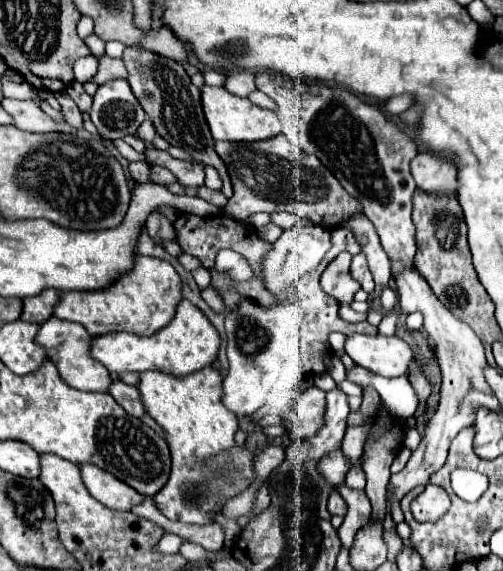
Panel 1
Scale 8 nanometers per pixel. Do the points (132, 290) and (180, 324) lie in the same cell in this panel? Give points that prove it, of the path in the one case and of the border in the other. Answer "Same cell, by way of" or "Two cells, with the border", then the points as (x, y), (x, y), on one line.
Two cells, with the border (121, 331), (144, 336), (158, 332), (158, 330), (161, 330), (170, 323), (180, 300), (183, 300), (183, 298)

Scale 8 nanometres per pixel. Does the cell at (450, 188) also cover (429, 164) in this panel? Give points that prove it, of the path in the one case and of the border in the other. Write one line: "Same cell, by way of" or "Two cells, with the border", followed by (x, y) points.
Same cell, by way of (439, 182)

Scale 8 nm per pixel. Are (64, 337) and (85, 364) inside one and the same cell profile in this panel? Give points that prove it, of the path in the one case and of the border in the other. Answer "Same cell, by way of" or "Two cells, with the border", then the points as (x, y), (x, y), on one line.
Same cell, by way of (77, 351)

